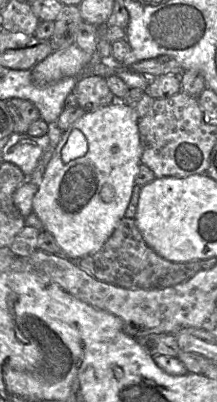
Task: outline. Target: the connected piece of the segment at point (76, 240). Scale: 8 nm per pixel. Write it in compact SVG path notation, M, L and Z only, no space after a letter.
M115 101L85 113L63 131L37 187L32 211L56 240L60 248L59 254L70 260L77 261L98 251L125 215L141 164L138 122L139 118L133 107L122 101Z

